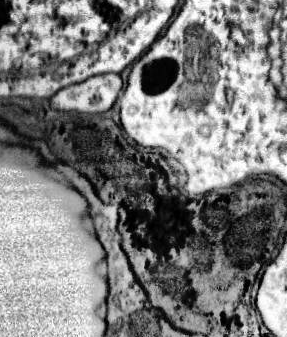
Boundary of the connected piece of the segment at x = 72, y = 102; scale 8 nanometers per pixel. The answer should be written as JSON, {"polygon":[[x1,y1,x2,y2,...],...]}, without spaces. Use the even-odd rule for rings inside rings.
{"polygon":[[100,74,82,84,66,86,50,98,50,108,60,112,102,114,112,108,122,90,120,74]]}

